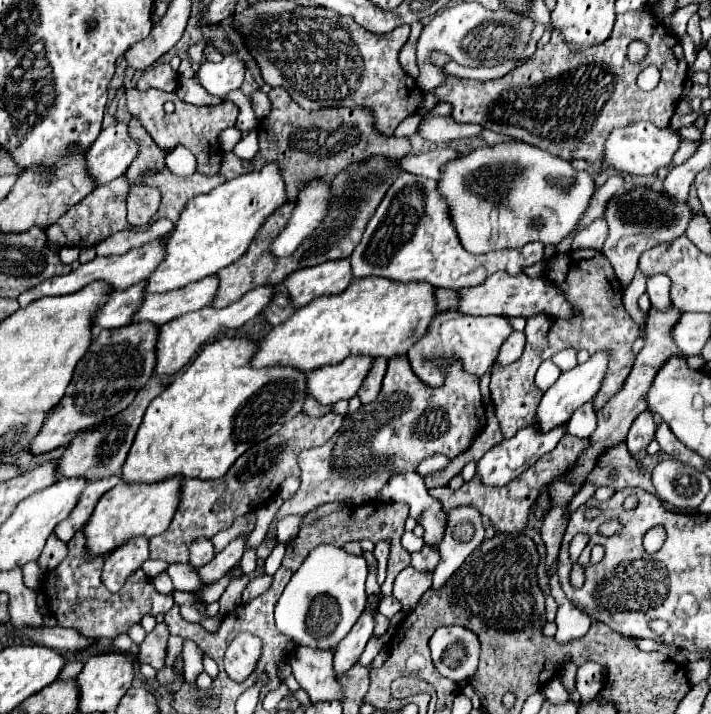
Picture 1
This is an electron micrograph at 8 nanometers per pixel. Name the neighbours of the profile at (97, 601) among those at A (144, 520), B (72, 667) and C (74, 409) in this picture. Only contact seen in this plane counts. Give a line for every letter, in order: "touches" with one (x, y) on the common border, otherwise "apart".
A: touches (88, 547)
B: apart
C: apart

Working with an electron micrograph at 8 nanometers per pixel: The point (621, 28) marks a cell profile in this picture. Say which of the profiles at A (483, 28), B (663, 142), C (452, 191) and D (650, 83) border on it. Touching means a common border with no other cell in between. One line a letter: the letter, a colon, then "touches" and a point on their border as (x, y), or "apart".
A: touches (441, 84)
B: touches (629, 125)
C: touches (545, 150)
D: touches (642, 70)

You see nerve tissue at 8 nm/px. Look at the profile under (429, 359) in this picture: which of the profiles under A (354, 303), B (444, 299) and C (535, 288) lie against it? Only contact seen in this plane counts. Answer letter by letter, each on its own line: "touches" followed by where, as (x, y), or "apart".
A: touches (421, 337)
B: touches (445, 310)
C: touches (480, 315)

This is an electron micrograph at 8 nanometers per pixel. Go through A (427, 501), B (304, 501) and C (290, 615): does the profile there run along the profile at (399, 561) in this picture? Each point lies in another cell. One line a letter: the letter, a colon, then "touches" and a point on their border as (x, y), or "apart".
A: touches (397, 502)
B: touches (365, 504)
C: touches (314, 548)

